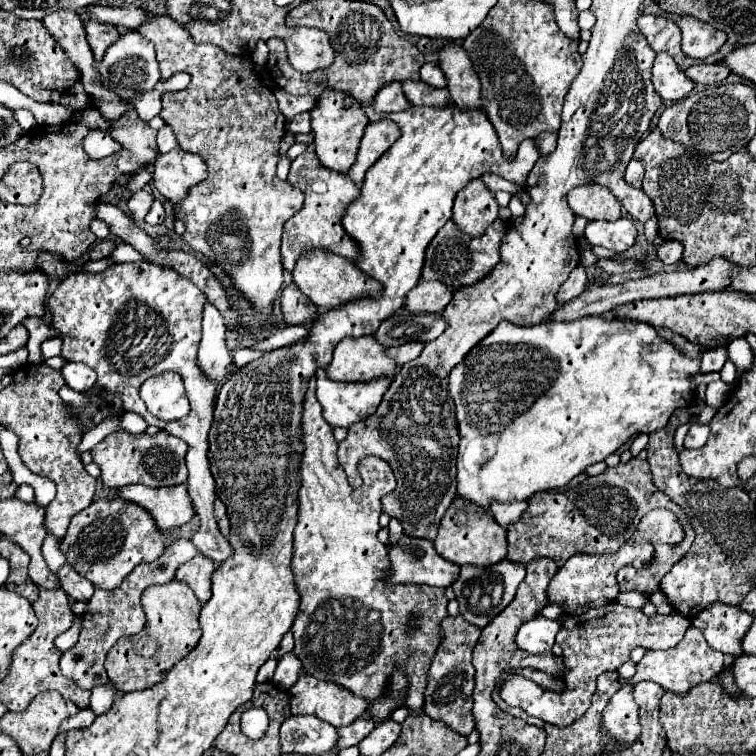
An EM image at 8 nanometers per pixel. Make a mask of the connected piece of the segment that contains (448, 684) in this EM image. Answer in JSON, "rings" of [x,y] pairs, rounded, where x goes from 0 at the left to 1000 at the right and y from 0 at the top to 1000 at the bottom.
{"rings":[[[608,812],[603,817],[590,817],[585,823],[587,847],[571,873],[566,886],[566,905],[561,913],[561,944],[571,952],[582,952],[593,958],[611,974],[622,974],[627,966],[624,952],[624,913],[627,913],[627,881],[624,881],[624,860],[635,844],[635,831],[614,820]]]}

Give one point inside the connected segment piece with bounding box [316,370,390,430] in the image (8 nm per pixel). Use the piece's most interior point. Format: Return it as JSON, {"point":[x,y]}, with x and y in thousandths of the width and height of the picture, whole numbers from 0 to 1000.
{"point":[454,533]}

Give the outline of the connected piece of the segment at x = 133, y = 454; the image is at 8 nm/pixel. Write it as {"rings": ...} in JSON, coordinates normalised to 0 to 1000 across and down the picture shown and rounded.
{"rings":[[[212,569],[204,577],[196,574],[172,574],[172,571],[151,571],[140,577],[124,595],[119,595],[124,614],[132,619],[132,635],[143,646],[164,646],[172,640],[193,640],[201,646],[214,643],[233,643],[246,638],[246,603],[249,590],[243,582]]]}

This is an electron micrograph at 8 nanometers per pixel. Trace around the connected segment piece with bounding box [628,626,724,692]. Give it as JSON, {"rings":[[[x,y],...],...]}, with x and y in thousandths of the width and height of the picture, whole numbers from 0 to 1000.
{"rings":[[[913,828],[907,841],[902,844],[902,849],[894,857],[886,857],[878,862],[857,860],[852,865],[852,870],[841,878],[841,892],[831,899],[831,905],[839,907],[849,899],[862,899],[886,915],[910,915],[915,907],[921,907],[926,902],[937,902],[944,894],[950,894],[955,884],[958,884],[958,865],[950,860],[942,860],[937,854],[934,844],[929,841],[929,836],[918,828]]]}

